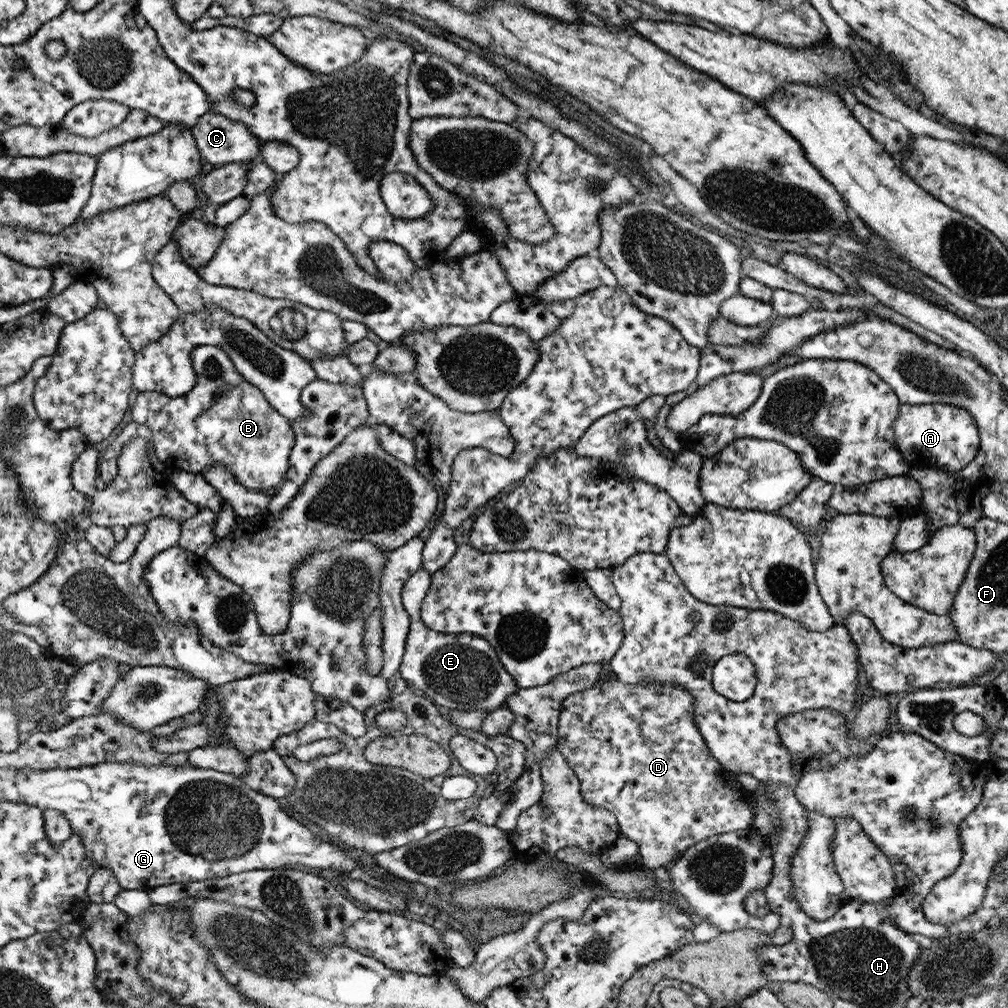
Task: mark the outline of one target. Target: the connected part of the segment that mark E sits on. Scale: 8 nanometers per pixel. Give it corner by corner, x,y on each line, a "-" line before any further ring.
422,568
409,576
401,590
401,605
409,617
404,651
398,672
409,687
414,686
433,704
451,711
481,709
491,712
506,706
506,696
518,689
505,672
489,643
469,633
443,634
427,628
420,619
420,605
429,589
431,575

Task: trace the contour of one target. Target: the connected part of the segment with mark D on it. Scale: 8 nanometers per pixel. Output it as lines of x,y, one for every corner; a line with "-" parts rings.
610,670
601,675
589,688
565,697
560,706
557,740
554,748
564,756
569,768
576,774
582,801
591,806
604,808
615,817
621,834
637,845
638,856
640,857
639,862
647,870
657,871
662,869
664,865
670,865
670,862
678,858
689,846
714,834
729,833
734,830
747,828
750,826
753,818
748,791
739,788
736,778
728,771
725,771
717,762
717,759
712,757
705,741
701,738
701,734
695,728
696,724
693,722
693,715
694,698
688,690
685,690
685,687
658,682
624,683

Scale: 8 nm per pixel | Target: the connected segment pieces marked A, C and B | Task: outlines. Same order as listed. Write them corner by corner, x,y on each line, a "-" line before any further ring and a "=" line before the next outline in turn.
921,403
899,405
892,423
894,448
899,451
909,469
927,467
957,473
979,453
977,427
970,414
950,404
=
207,112
195,122
190,131
200,157
214,166
249,162
259,158
262,142
241,122
233,122
223,115
=
195,346
189,354
189,359
191,360
191,368
193,373
195,373
196,384
193,385
193,388
189,390
188,393
182,394
181,396
173,397
169,395
161,394
157,391
137,391
135,396
135,402
130,408
130,420
133,422
141,423
142,425
148,426
153,433
153,447
155,447
155,455
158,463
162,463
168,472
177,472
185,471
192,474
201,474
213,466
213,464
221,464
227,468
227,472
235,478
237,484
249,490
253,489
255,491
266,491
271,490
272,488
277,488
284,481
285,476
288,473
288,458
291,454
293,445
295,444
295,432
292,430
291,422
284,417
284,415
279,414
276,410
273,410
272,406
269,406
267,399
264,395
261,394
261,391
253,386
252,383
247,382
233,366
231,359
228,357
228,354
225,354
220,347
217,346

